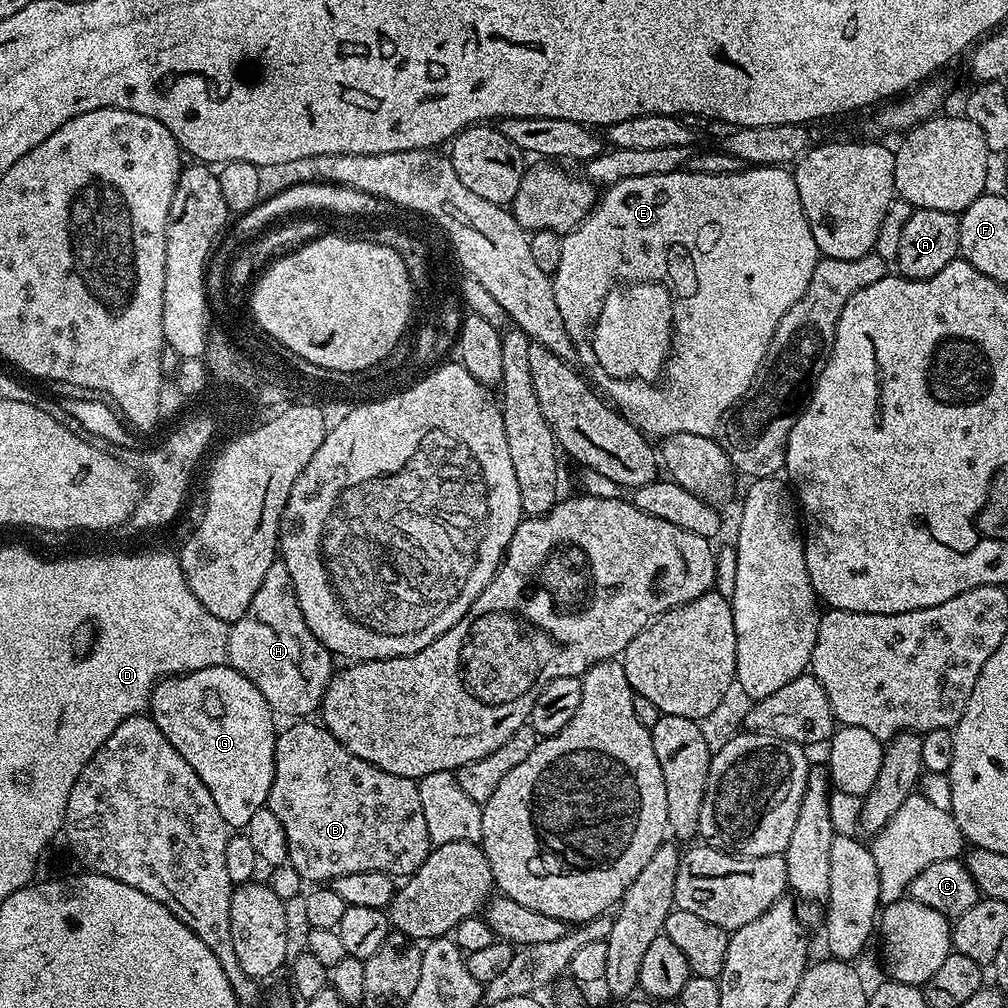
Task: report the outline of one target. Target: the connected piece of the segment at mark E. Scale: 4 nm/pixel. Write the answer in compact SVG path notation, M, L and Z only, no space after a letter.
M745 166L740 172L723 172L722 174L706 174L705 172L690 172L687 170L679 170L670 174L654 174L646 178L626 178L617 184L607 185L608 192L599 197L592 213L587 216L580 225L573 228L561 239L562 258L558 258L558 266L554 273L552 288L556 291L556 301L558 302L558 310L562 313L562 322L566 322L566 330L570 334L570 338L576 344L577 353L581 357L588 356L592 352L592 356L596 359L596 364L609 376L612 380L621 380L624 383L624 392L632 400L640 400L640 413L634 416L634 423L641 432L652 438L663 438L672 436L675 432L689 432L690 434L702 434L703 436L715 437L716 430L720 426L720 419L726 414L726 410L730 410L730 406L734 402L738 402L738 398L742 398L742 394L746 394L746 390L750 386L750 382L754 382L754 378L758 374L758 370L762 366L762 362L766 358L766 350L770 346L770 342L774 338L774 330L778 330L778 322L782 322L782 318L786 314L786 310L790 310L790 306L794 306L794 302L798 302L798 298L802 298L802 294L806 294L806 286L810 286L810 274L814 274L814 266L821 260L821 254L818 246L814 242L814 234L810 234L810 222L806 222L806 214L802 210L802 198L798 198L798 186L796 185L796 177L787 167L779 168L762 168L759 166Z

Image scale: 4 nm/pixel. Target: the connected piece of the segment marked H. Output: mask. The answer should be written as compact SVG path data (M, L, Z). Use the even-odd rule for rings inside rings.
M276 559L266 570L266 578L262 578L262 586L258 586L258 594L250 598L250 606L241 620L236 621L228 630L228 658L227 663L238 674L242 674L262 690L262 698L266 698L277 717L308 718L319 709L328 684L334 675L334 657L306 626L302 618L302 610L298 606L298 598L294 594L294 586L290 578L290 570L286 570L283 560Z

